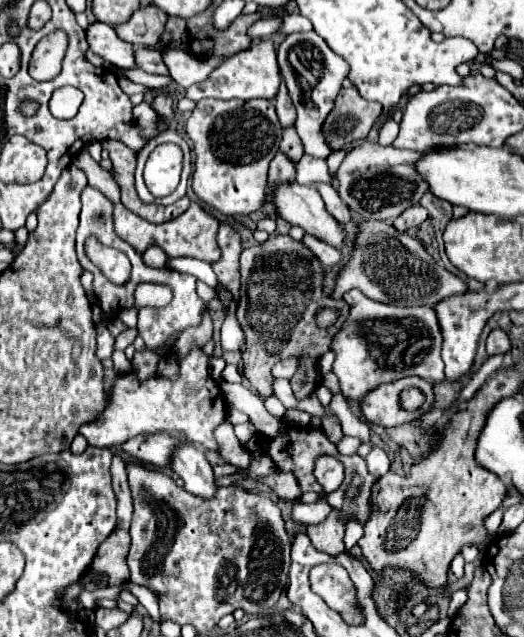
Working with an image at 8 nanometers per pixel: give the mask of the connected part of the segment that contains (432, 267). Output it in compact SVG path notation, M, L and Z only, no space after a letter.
M354 218L354 222L358 228L354 250L348 264L338 270L336 284L330 294L334 300L341 299L345 291L356 288L368 298L382 304L434 306L434 300L438 304L452 294L462 294L468 290L458 276L448 272L440 262L434 262L434 258L416 238L398 232L390 222L376 222L364 218Z

